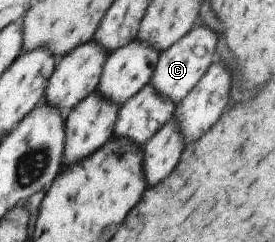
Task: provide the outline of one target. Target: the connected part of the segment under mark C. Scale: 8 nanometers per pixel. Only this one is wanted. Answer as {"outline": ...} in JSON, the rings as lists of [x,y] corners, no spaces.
{"outline":[[[194,25],[178,41],[175,41],[167,50],[159,53],[156,65],[153,67],[150,84],[163,98],[173,101],[175,105],[198,83],[212,64],[216,35],[204,25]]]}

